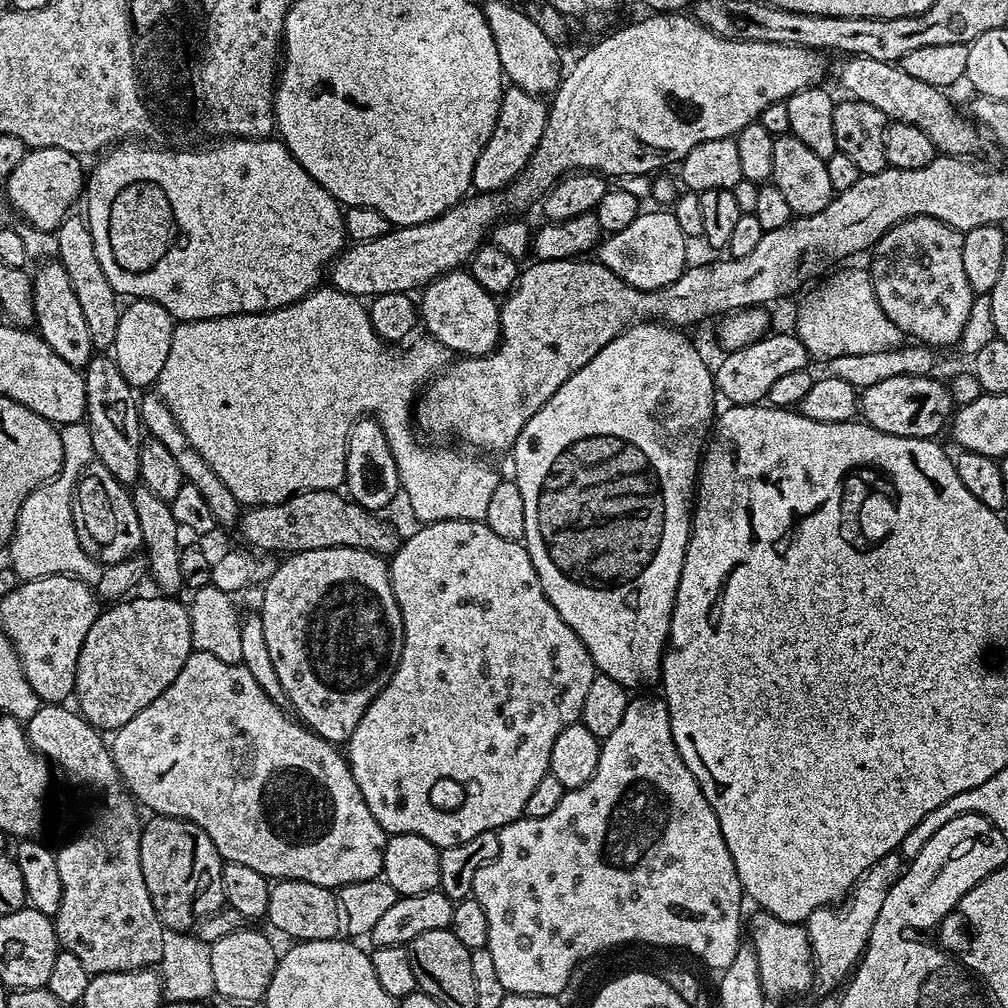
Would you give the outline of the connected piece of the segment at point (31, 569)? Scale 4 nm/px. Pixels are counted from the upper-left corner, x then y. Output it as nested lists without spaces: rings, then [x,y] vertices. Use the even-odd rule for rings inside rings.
[[[87,423],[63,424],[59,427],[62,438],[63,466],[53,480],[36,486],[27,496],[19,514],[14,517],[10,537],[10,562],[21,581],[50,576],[71,575],[84,584],[96,585],[101,578],[103,565],[90,558],[78,542],[74,529],[72,498],[80,475],[93,463],[93,443]]]

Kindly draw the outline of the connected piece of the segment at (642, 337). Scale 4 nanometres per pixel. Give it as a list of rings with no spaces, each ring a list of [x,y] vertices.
[[[637,322],[615,336],[582,370],[578,370],[522,426],[516,441],[512,443],[510,457],[516,467],[514,479],[518,490],[522,490],[522,503],[526,509],[526,530],[522,541],[525,550],[530,554],[530,562],[534,562],[534,570],[538,574],[538,582],[542,582],[542,590],[546,598],[562,614],[562,622],[578,634],[578,638],[586,646],[590,658],[596,663],[597,673],[614,678],[623,688],[644,690],[647,684],[661,679],[664,663],[664,649],[670,634],[670,622],[674,610],[674,598],[678,594],[678,578],[682,578],[682,562],[686,558],[688,538],[692,535],[692,513],[694,511],[694,489],[700,475],[700,462],[710,435],[710,429],[717,415],[716,382],[713,369],[708,368],[704,356],[688,341],[687,331],[665,322]]]

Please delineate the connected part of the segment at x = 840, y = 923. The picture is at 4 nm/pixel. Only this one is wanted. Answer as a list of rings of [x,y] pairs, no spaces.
[[[899,851],[886,854],[886,858],[874,862],[874,866],[870,866],[870,870],[862,874],[862,878],[853,886],[842,906],[819,908],[808,916],[806,927],[812,947],[812,961],[816,964],[814,992],[817,997],[835,993],[847,981],[868,944],[870,930],[874,930],[874,921],[882,911],[882,902],[890,886],[898,882],[905,867],[906,861]]]

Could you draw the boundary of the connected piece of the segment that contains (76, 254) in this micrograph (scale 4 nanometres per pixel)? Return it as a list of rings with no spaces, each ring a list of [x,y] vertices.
[[[70,214],[56,229],[54,239],[58,246],[56,258],[60,261],[66,274],[70,277],[70,284],[81,303],[82,314],[85,315],[86,326],[89,327],[93,349],[100,352],[109,351],[115,342],[116,328],[120,318],[120,304],[117,304],[118,294],[110,286],[102,266],[98,263],[98,256],[94,251],[93,236],[85,219],[80,215]]]

